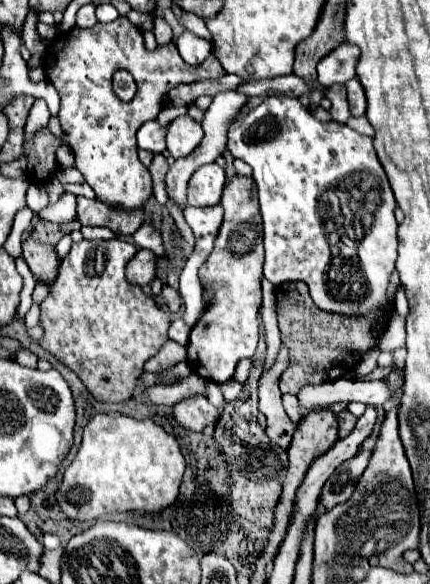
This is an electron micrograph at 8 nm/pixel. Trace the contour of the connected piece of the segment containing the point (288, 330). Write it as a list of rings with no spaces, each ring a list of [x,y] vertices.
[[[394,270],[388,286],[388,302],[370,316],[344,316],[324,312],[314,306],[308,286],[304,282],[284,282],[276,288],[276,312],[282,334],[282,344],[290,352],[290,366],[280,376],[282,394],[298,394],[306,384],[322,384],[342,378],[350,368],[362,360],[362,354],[376,348],[382,336],[382,328],[388,324],[394,310],[396,292],[400,288],[398,272]]]

